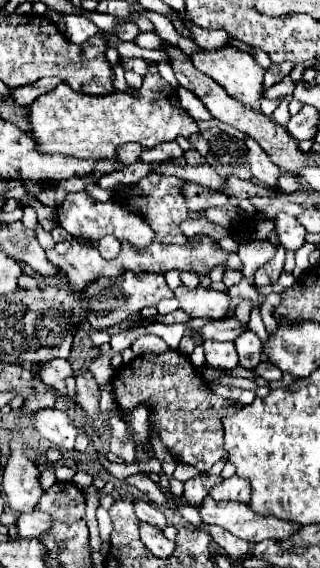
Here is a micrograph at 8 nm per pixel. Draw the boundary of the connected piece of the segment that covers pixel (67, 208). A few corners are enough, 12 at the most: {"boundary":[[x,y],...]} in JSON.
{"boundary":[[88,192],[68,194],[56,210],[72,238],[98,242],[106,234],[138,248],[152,228],[120,202]]}

